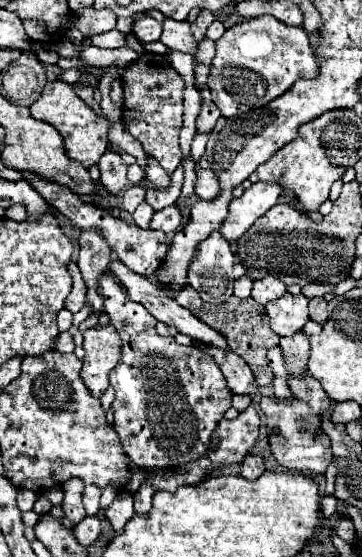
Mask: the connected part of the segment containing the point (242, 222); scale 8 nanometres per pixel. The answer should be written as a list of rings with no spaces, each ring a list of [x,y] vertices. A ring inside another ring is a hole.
[[[256,181],[250,189],[244,191],[240,199],[232,199],[228,219],[220,229],[224,239],[240,239],[258,217],[262,217],[270,207],[278,203],[280,195],[282,185],[278,181]]]

